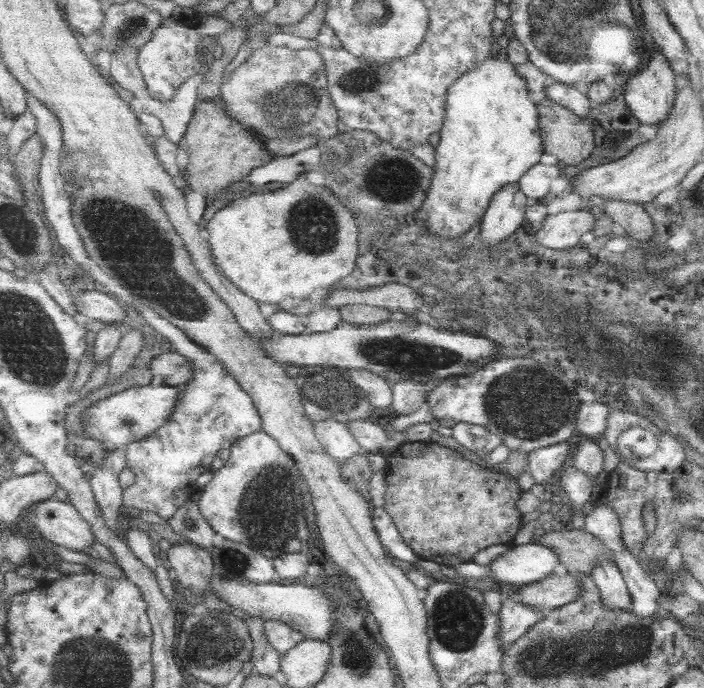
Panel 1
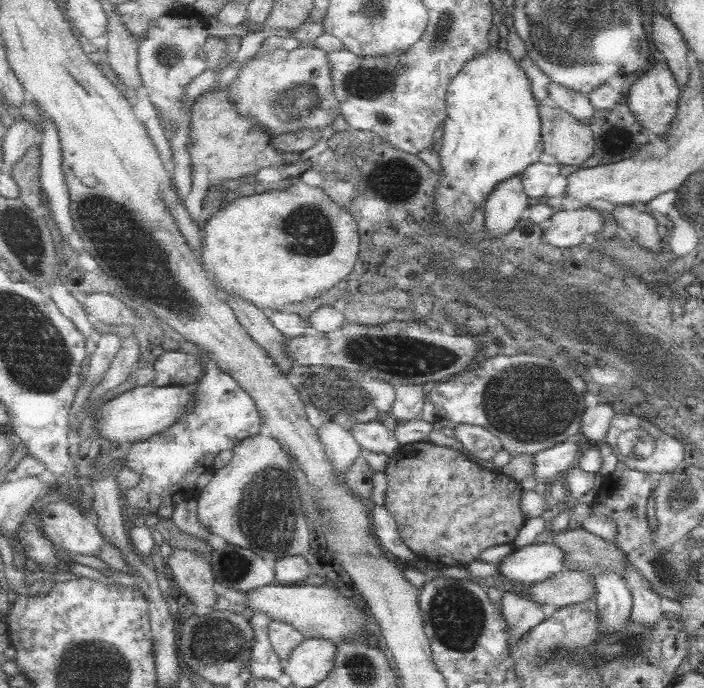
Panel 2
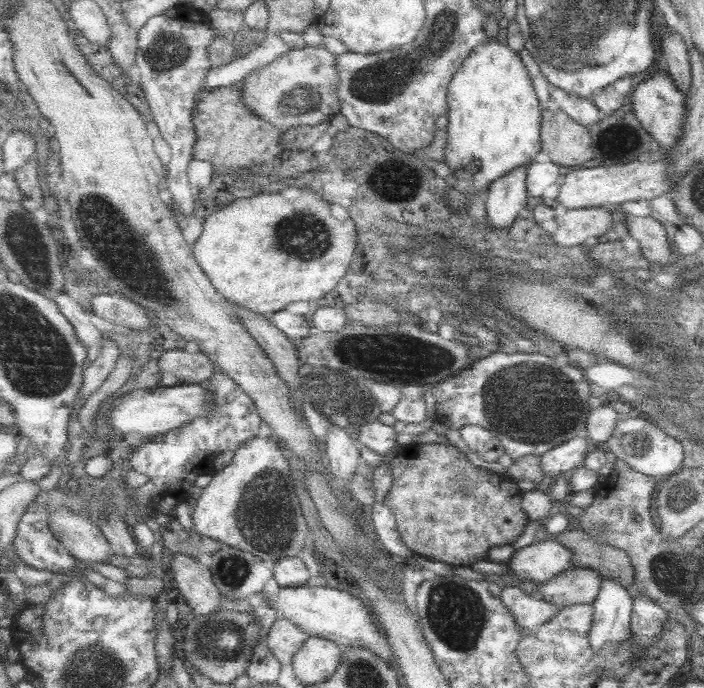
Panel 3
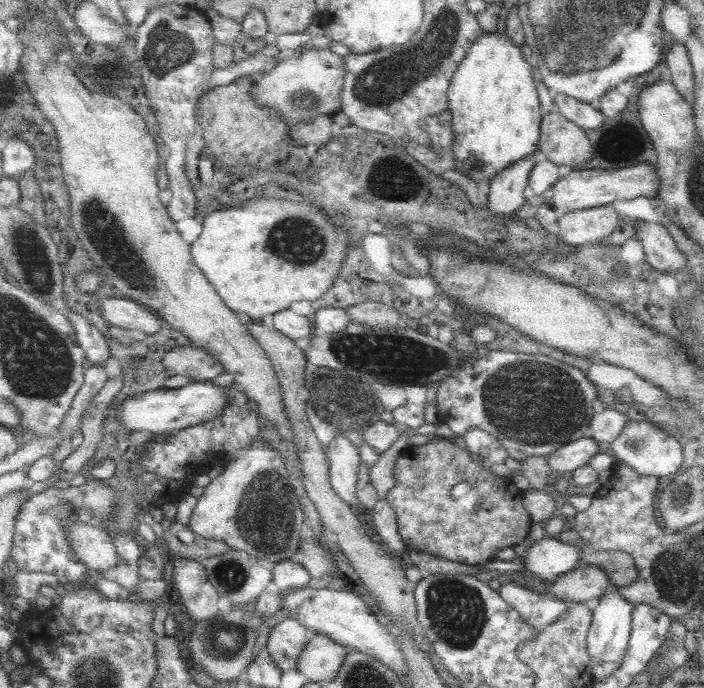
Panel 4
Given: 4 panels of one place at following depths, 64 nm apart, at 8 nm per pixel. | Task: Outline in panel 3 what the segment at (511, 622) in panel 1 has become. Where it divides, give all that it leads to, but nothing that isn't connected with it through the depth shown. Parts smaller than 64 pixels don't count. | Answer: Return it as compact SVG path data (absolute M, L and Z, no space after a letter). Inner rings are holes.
M513 586L503 588L501 600L511 610L511 614L515 614L515 622L521 626L523 636L537 634L539 628L551 622L551 618L555 618L555 614L559 614L561 610L561 608L553 608L543 600L535 600L527 596L521 588L513 588Z

